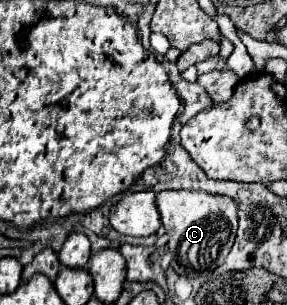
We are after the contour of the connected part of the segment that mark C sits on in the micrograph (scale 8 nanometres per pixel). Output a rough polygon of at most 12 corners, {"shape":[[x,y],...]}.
{"shape":[[164,190],[156,206],[172,268],[190,278],[224,264],[238,204]]}

